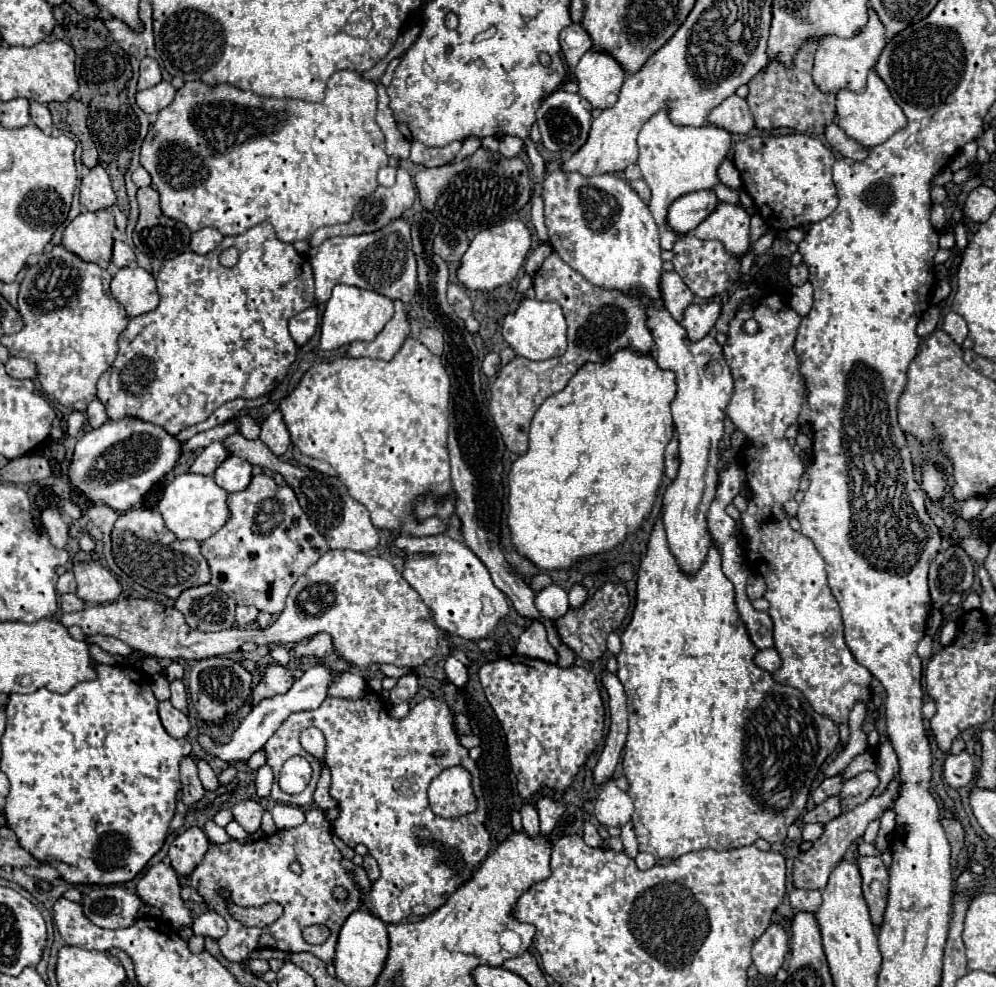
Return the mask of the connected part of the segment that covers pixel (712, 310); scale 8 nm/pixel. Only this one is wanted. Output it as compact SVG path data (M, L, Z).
M716 302L690 304L684 310L684 318L680 320L680 326L684 326L690 342L698 342L710 332L718 316L720 316L720 306Z

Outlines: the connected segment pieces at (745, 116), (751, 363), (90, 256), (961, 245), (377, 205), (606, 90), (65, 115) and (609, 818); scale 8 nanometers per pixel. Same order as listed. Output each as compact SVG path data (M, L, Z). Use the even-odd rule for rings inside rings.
M734 94L710 112L708 124L720 126L732 134L748 134L754 128L754 116L748 108L748 102Z
M784 294L762 298L756 306L752 306L750 302L742 304L738 316L730 322L728 340L724 344L724 356L734 374L734 394L726 408L726 414L730 416L734 426L748 438L748 446L742 448L738 454L738 464L746 470L746 478L754 492L754 498L748 502L748 510L742 514L742 524L744 524L744 534L748 538L746 556L750 568L754 574L760 574L768 586L764 598L770 602L768 614L772 616L774 622L774 648L782 658L782 668L776 670L772 676L780 684L802 690L802 694L808 698L808 702L818 714L832 718L836 724L842 724L848 722L848 712L852 710L856 700L870 702L872 674L854 660L854 656L850 654L844 642L840 608L828 588L822 556L818 554L818 550L812 546L808 538L804 538L800 532L794 532L788 526L788 516L782 510L782 504L796 496L804 474L802 460L794 454L792 446L784 438L788 426L796 424L806 394L806 386L798 370L798 358L794 354L794 338L798 326L800 326L800 316L788 306L788 298ZM748 318L754 318L760 324L760 332L754 336L748 336L742 330L742 322Z
M108 210L84 212L66 226L62 244L80 260L108 268L112 260L114 228L114 216Z
M959 222L954 229L954 235L956 238L956 247L963 253L968 245L968 238L964 222Z
M398 168L398 176L396 176L396 184L392 188L384 188L384 186L378 186L372 194L368 194L366 198L362 198L354 210L354 216L350 222L346 224L334 224L334 226L322 226L318 228L312 238L310 238L310 246L320 246L320 242L332 238L332 236L350 236L350 234L364 234L364 232L374 232L374 230L380 230L384 228L390 220L394 218L400 218L404 214L404 210L408 210L412 204L414 204L414 198L416 198L416 190L414 190L414 184L412 184L412 178L410 174L404 170L404 168Z
M590 48L574 70L578 78L580 96L584 96L594 108L608 108L616 102L624 84L624 68L608 52Z
M68 100L68 102L50 102L48 104L54 126L60 128L62 132L68 132L72 136L76 136L76 140L80 140L82 144L82 164L88 168L94 168L98 164L98 152L96 146L90 138L88 126L86 126L86 118L88 118L88 106L84 106L78 100Z
M608 780L600 790L594 806L594 816L604 826L624 826L634 814L634 802L628 792L620 790L614 780Z

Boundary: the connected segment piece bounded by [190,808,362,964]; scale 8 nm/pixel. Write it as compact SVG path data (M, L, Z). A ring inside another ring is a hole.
M312 808L312 810L306 812L306 822L300 824L298 828L278 830L278 832L274 832L270 836L258 838L254 842L248 842L248 844L238 844L238 842L230 840L226 844L212 844L208 848L204 860L190 874L190 884L228 922L226 934L218 940L218 946L220 946L220 952L224 954L224 958L228 958L232 962L242 962L242 960L248 960L248 956L250 956L252 950L270 946L270 948L276 948L276 950L282 950L282 952L310 952L314 956L318 956L324 964L332 964L332 960L334 960L334 948L336 948L336 938L338 938L338 930L340 930L340 922L344 922L344 918L348 914L352 914L354 910L360 910L362 904L360 904L360 898L358 898L360 892L358 892L356 884L350 880L348 872L340 864L342 854L334 846L330 832L332 832L332 824L326 820L326 812L324 810L318 810L318 808ZM292 862L300 862L302 864L302 874L300 876L290 870L290 864ZM336 886L342 886L348 892L348 898L344 898L344 900L334 898L334 888ZM222 890L228 890L232 894L232 904L242 906L242 908L254 908L254 906L264 906L266 902L276 902L276 904L282 906L282 916L276 922L272 922L270 926L264 926L264 928L244 926L242 922L238 922L230 914L230 910L228 910L228 902L230 900L226 900L220 894ZM316 924L330 928L330 938L324 944L320 944L320 946L312 946L312 944L306 944L302 940L302 928L316 926Z

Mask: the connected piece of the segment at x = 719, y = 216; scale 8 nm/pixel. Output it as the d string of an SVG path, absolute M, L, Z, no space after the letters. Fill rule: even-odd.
M718 202L716 210L692 234L700 240L720 240L730 254L742 256L750 246L750 216L738 204Z

